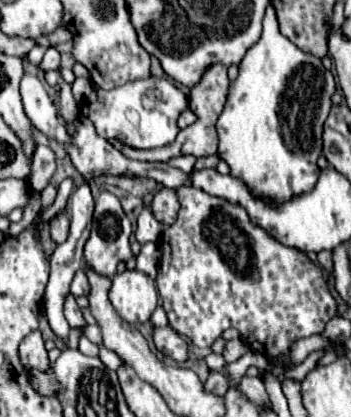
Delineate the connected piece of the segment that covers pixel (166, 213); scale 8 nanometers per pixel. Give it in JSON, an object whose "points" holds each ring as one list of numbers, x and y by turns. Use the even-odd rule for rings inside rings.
{"points":[[161,188,155,196,153,196,153,216,163,222,163,226,171,226,177,218,177,210,179,210,179,200,175,190,171,188]]}

